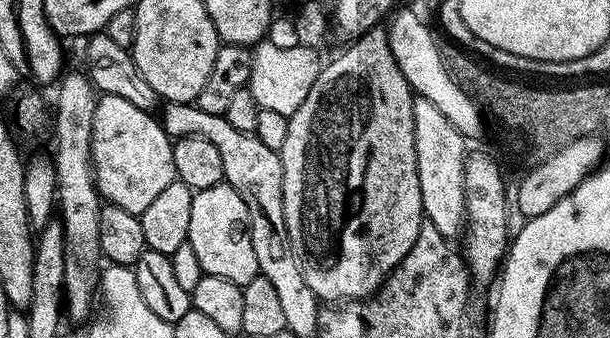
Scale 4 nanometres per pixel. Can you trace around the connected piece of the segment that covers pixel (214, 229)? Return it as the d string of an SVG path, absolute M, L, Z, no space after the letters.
M225 181L195 194L192 221L188 221L188 242L205 274L224 277L239 285L245 285L259 275L256 252L252 249L248 209L240 193Z

